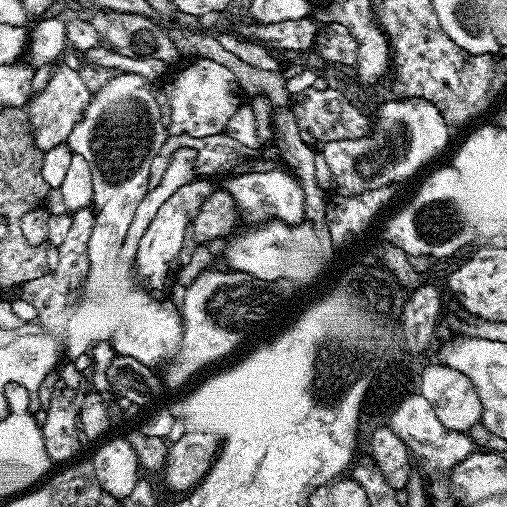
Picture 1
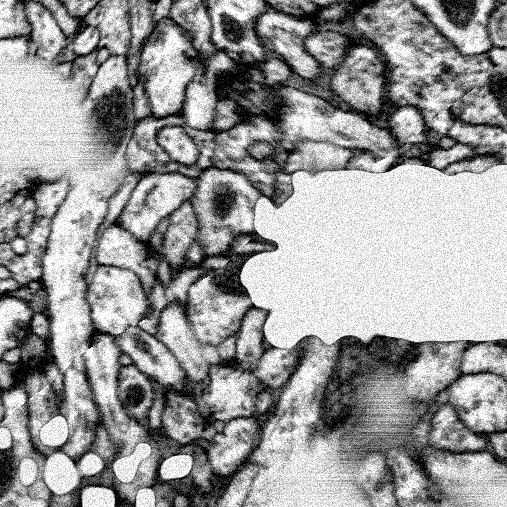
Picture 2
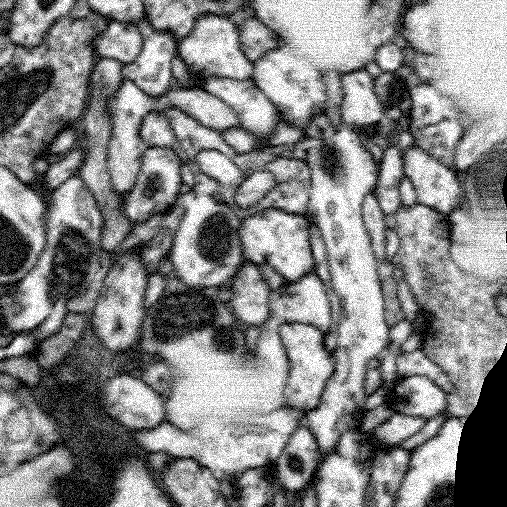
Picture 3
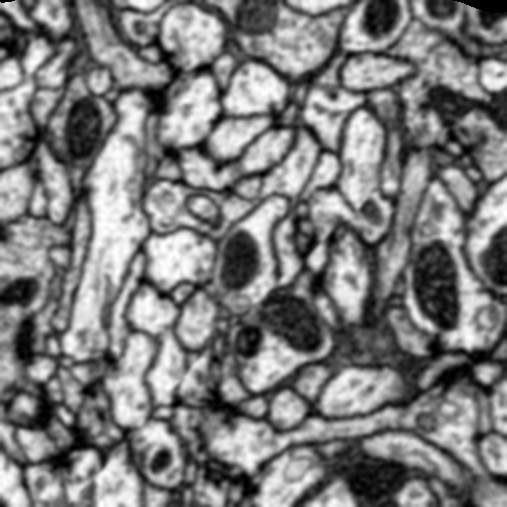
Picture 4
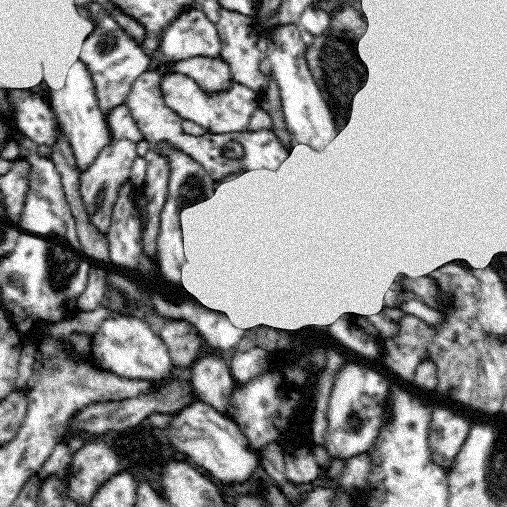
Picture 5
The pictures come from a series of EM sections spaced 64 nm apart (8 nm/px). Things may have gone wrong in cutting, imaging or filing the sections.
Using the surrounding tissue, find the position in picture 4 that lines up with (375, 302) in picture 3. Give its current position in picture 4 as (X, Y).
(75, 308)

